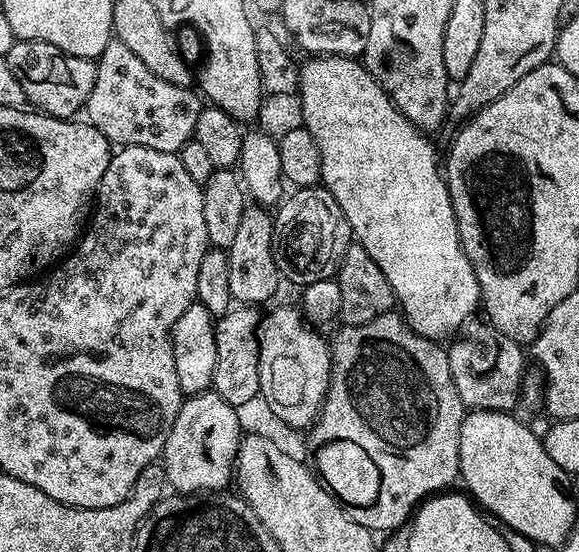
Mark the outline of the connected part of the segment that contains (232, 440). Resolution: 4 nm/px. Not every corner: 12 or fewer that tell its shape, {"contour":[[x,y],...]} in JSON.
{"contour":[[184,397],[161,455],[172,491],[232,481],[240,411]]}

